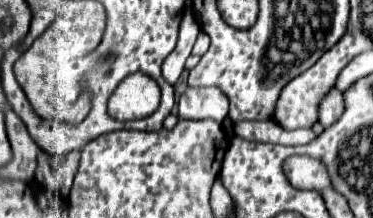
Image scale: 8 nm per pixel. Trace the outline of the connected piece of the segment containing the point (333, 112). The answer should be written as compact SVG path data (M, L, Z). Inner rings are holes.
M331 90L331 94L327 94L327 98L323 100L323 106L319 106L319 122L325 126L333 126L341 118L343 110L343 94L339 90Z

